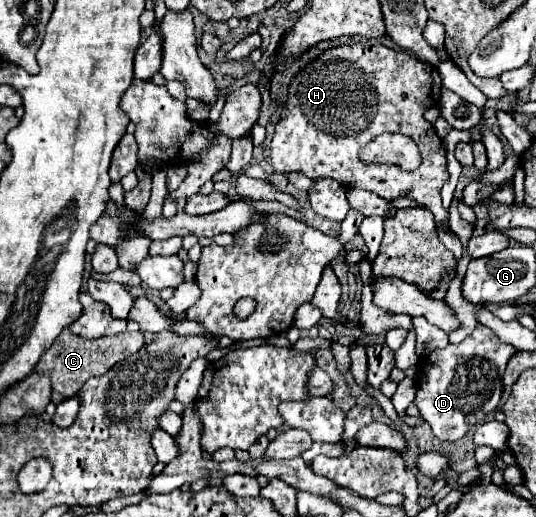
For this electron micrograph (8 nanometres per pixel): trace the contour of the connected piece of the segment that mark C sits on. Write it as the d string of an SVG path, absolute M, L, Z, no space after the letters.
M65 327L61 331L61 335L53 341L53 345L47 349L47 353L39 359L39 363L35 367L35 373L47 373L51 377L53 391L61 393L63 397L71 397L81 389L81 385L89 377L105 375L115 363L123 361L127 355L137 353L143 345L145 345L145 335L141 331L135 331L135 333L125 331L125 333L119 333L119 335L113 335L113 337L83 339L75 333L71 333L69 327Z

